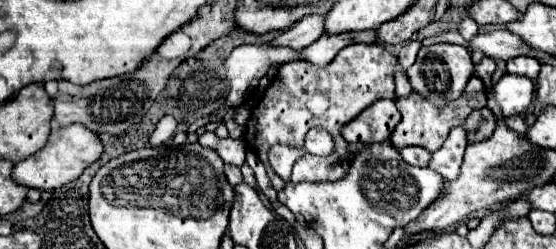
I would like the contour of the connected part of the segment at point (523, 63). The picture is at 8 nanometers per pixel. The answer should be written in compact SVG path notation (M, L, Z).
M518 56L518 58L510 58L506 62L506 70L510 74L520 74L520 76L528 76L528 78L536 80L536 76L540 72L540 62L530 56Z

